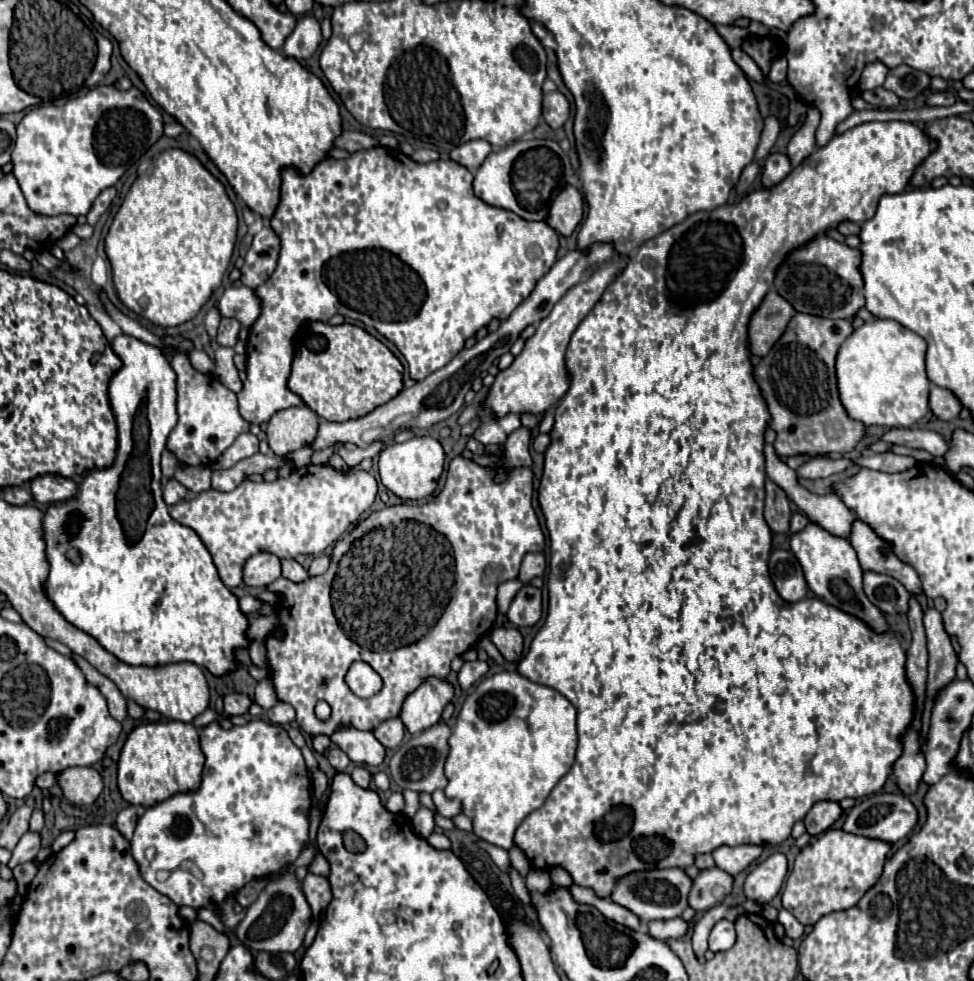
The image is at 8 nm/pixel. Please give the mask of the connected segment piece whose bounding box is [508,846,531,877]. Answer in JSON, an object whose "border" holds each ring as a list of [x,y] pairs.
{"border":[[[516,846],[508,851],[508,854],[509,857],[511,857],[512,867],[514,867],[522,877],[526,877],[531,865],[524,852]]]}

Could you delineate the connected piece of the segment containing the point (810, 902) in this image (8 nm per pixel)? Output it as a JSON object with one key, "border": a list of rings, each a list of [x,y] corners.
{"border":[[[842,829],[824,831],[798,853],[794,869],[788,875],[782,891],[784,909],[790,911],[802,925],[814,925],[820,917],[832,911],[854,907],[862,895],[880,879],[890,849],[892,845],[880,839],[850,835]]]}

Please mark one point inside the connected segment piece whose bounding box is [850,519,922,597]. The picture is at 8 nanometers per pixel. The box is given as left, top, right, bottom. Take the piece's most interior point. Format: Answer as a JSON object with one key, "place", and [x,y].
{"place":[874,554]}

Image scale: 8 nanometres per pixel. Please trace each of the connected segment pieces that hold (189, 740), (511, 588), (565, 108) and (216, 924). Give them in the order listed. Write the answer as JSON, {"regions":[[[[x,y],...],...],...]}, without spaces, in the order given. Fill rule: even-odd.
{"regions":[[[[164,721],[144,723],[130,731],[118,759],[118,789],[128,803],[152,807],[178,791],[192,791],[200,785],[204,755],[198,743],[198,729],[192,723]]],[[[512,579],[512,581],[500,583],[496,603],[498,603],[498,611],[500,611],[502,615],[506,615],[506,611],[508,611],[508,607],[510,607],[510,603],[512,603],[512,599],[514,599],[514,595],[520,591],[520,587],[522,587],[522,585],[524,585],[524,583],[522,583],[520,579]]],[[[560,91],[544,93],[542,117],[546,119],[546,123],[552,129],[560,129],[566,123],[566,119],[570,117],[570,103],[568,103],[568,99]]],[[[206,907],[198,909],[198,919],[202,919],[202,921],[210,923],[210,925],[212,925],[214,929],[218,929],[218,931],[224,931],[224,925],[218,921],[218,917],[214,915],[214,911],[212,911],[212,909],[206,909]]]]}

